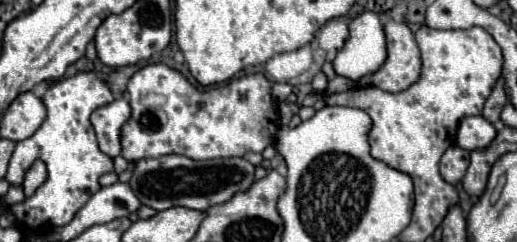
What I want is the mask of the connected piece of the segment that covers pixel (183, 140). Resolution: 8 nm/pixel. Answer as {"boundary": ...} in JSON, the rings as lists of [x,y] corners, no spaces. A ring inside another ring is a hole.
{"boundary":[[[147,64],[127,84],[127,98],[133,114],[131,120],[123,126],[121,154],[131,162],[141,158],[159,158],[165,154],[183,154],[191,160],[213,160],[225,156],[243,156],[249,150],[263,152],[273,144],[279,126],[275,102],[269,94],[269,88],[271,82],[263,74],[249,74],[231,80],[227,86],[201,92],[191,86],[187,78],[177,70],[171,70],[165,64]]]}

